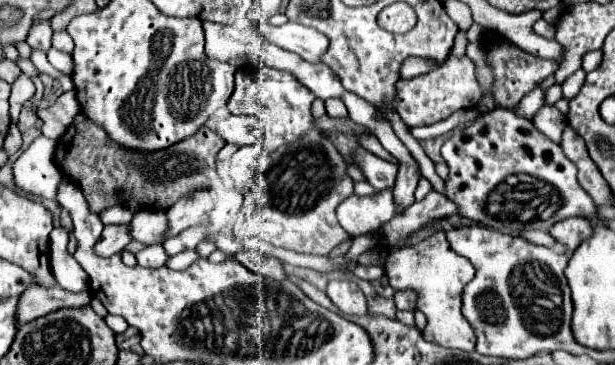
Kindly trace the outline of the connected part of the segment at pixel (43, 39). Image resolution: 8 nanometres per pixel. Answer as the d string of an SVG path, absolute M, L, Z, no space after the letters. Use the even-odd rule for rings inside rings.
M35 24L35 28L31 28L29 36L27 36L27 44L33 48L33 50L43 50L47 52L51 48L51 36L53 36L53 30L51 30L51 24Z

